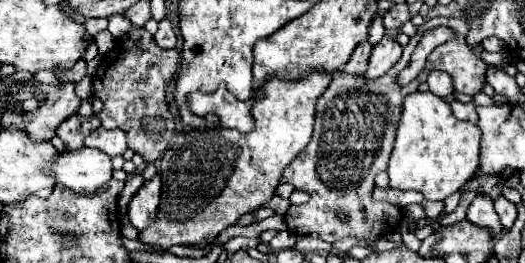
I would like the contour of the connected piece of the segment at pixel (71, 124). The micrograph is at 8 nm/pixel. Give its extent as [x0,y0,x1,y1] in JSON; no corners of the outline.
[57,113,101,149]

